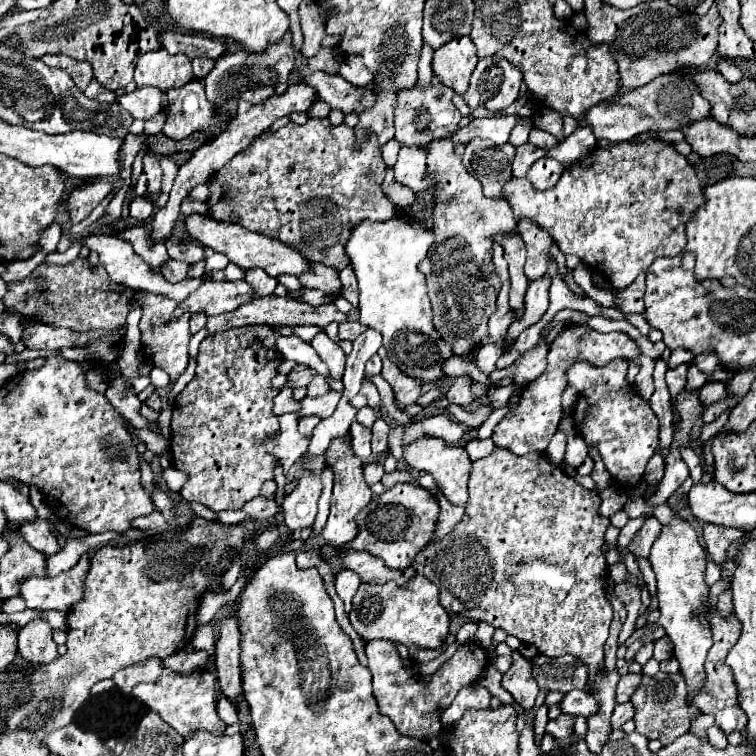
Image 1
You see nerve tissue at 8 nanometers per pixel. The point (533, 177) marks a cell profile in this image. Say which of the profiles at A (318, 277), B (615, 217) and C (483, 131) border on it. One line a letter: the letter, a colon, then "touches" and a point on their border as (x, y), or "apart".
A: apart
B: touches (544, 189)
C: apart

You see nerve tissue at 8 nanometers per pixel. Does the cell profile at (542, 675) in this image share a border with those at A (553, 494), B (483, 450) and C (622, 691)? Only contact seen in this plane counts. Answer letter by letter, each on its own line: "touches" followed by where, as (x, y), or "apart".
A: touches (572, 656)
B: apart
C: apart

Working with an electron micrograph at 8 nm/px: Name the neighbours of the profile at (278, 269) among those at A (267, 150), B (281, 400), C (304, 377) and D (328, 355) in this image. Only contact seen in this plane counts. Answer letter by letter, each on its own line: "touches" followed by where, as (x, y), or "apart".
A: touches (262, 234)
B: apart
C: apart
D: apart

